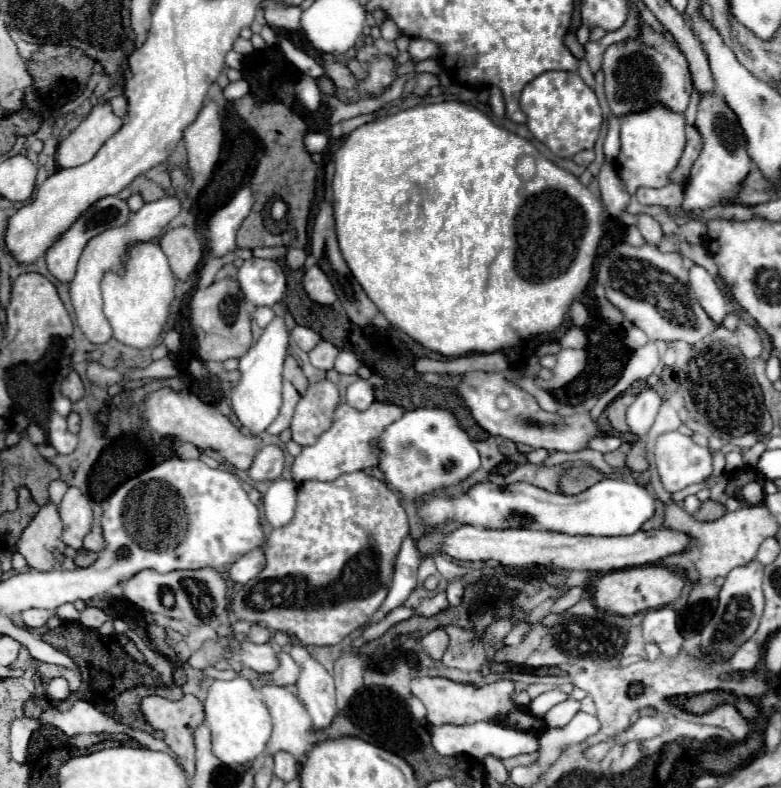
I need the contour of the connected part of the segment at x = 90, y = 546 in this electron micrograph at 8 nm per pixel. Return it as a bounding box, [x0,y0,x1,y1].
[83,528,105,552]

